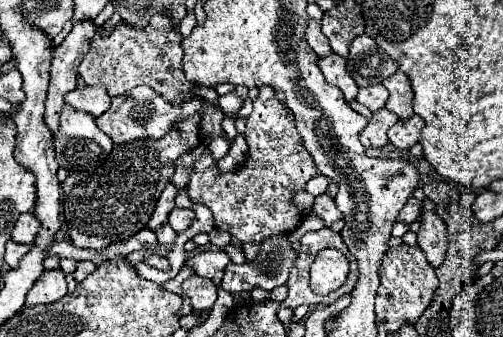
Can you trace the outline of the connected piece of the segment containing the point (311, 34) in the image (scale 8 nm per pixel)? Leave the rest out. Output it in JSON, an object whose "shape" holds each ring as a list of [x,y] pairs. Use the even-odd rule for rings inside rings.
{"shape":[[[310,19],[308,27],[306,27],[306,39],[318,57],[328,57],[332,53],[328,39],[320,31],[320,19]]]}

